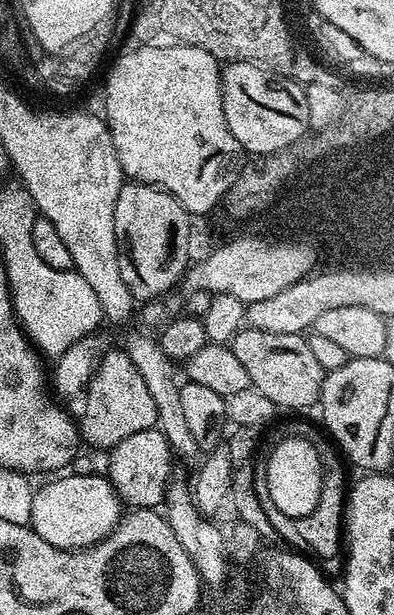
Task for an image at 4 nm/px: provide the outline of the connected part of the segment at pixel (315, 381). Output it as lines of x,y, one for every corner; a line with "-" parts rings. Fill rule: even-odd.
246,326
233,337
231,347
235,358
246,368
252,389
269,398
278,409
309,408
320,401
326,372
319,366
315,354
311,354
304,335
268,333

